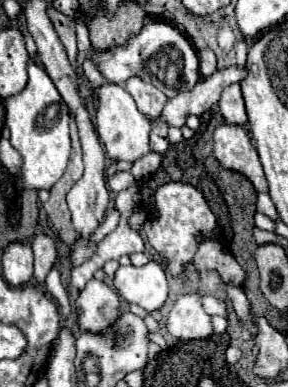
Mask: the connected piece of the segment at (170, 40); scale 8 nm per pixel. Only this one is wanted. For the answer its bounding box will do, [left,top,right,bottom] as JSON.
[89,21,201,99]

